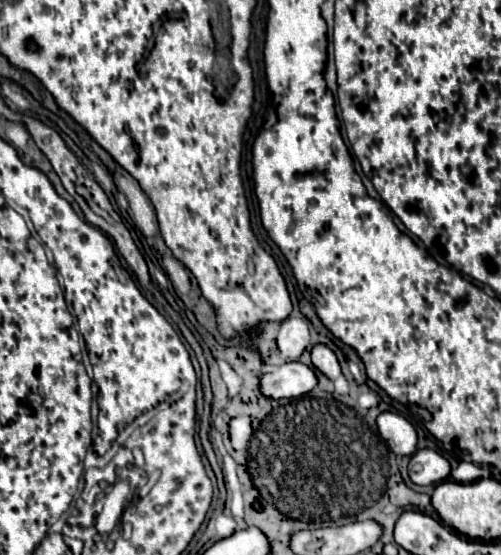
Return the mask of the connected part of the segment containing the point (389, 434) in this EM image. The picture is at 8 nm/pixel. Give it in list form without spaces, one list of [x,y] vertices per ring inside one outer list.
[[[382,413],[378,417],[378,433],[394,455],[412,455],[416,451],[416,431],[398,413]]]

